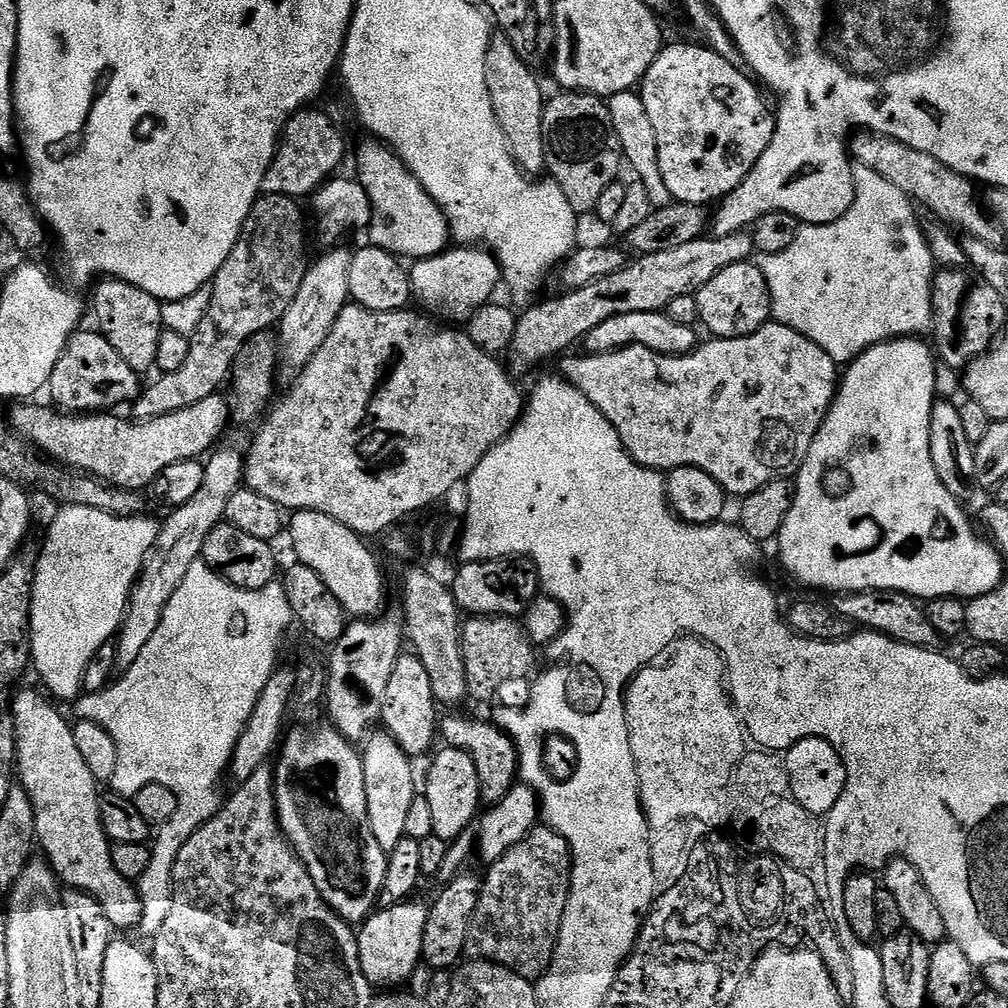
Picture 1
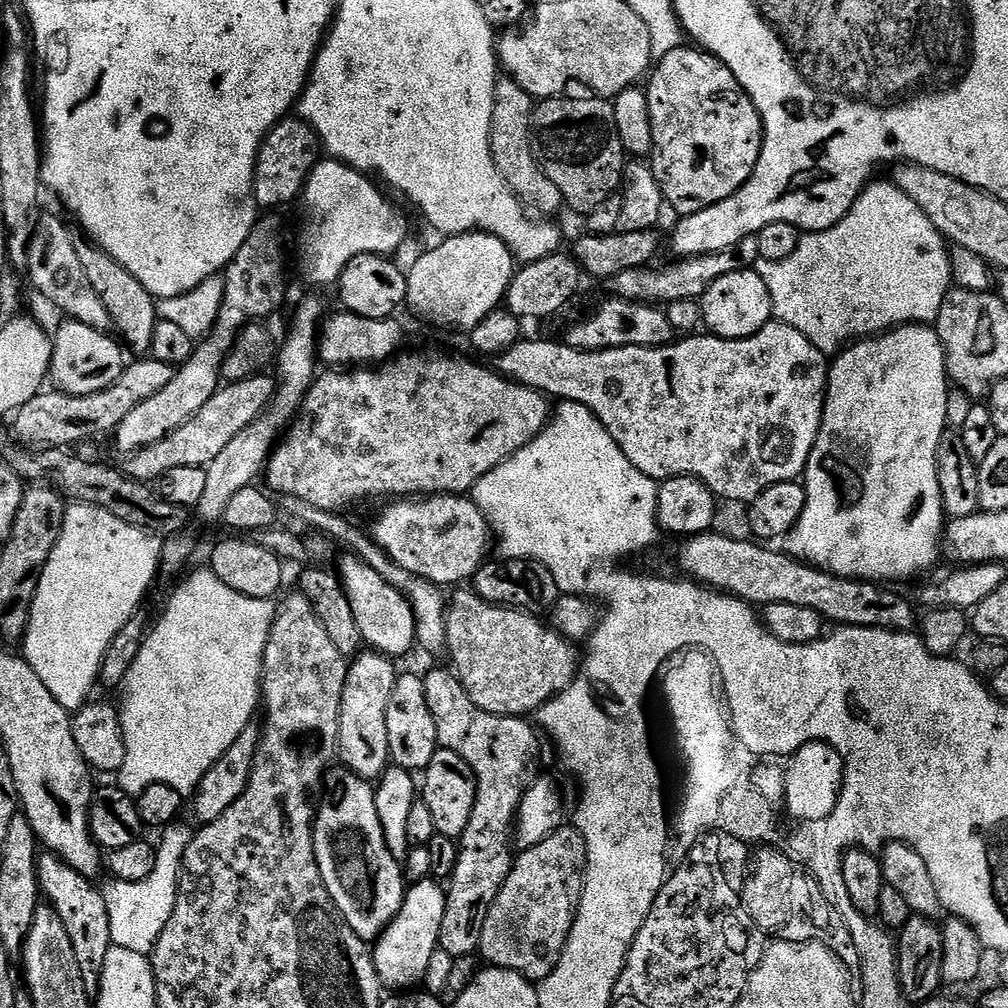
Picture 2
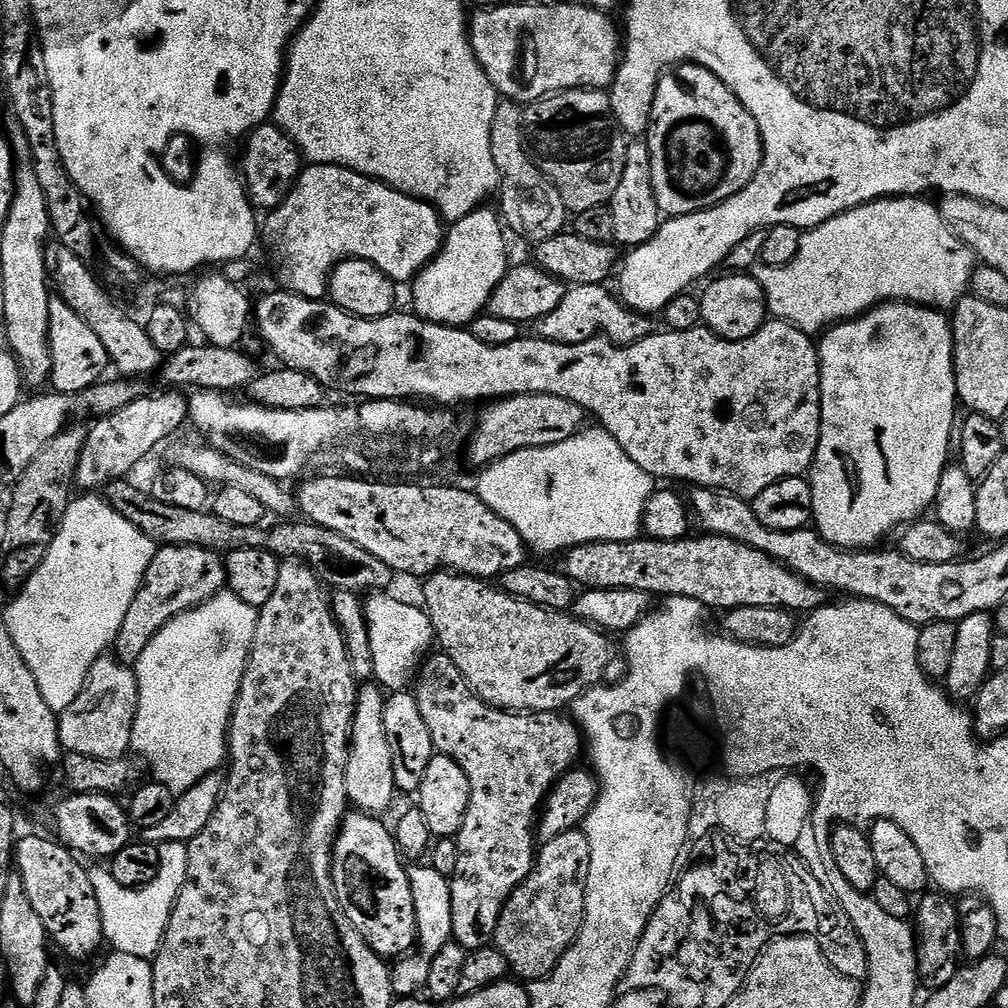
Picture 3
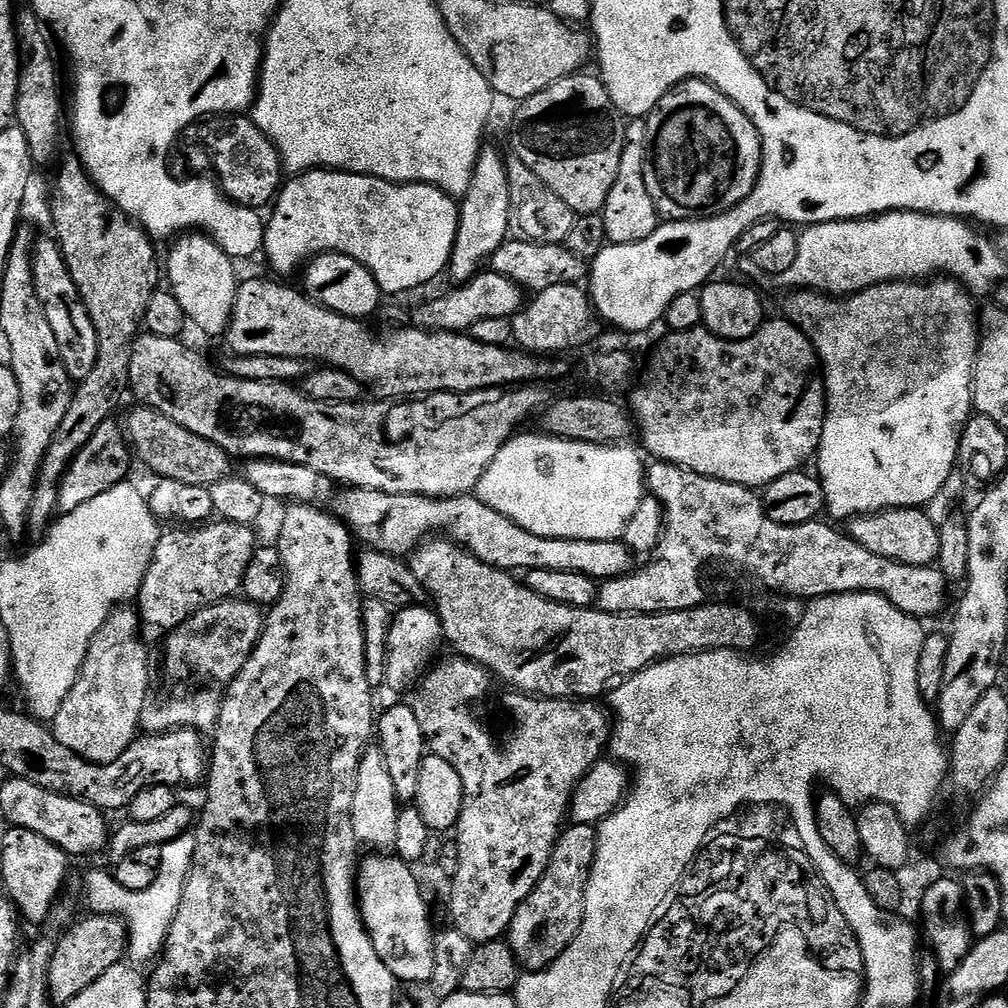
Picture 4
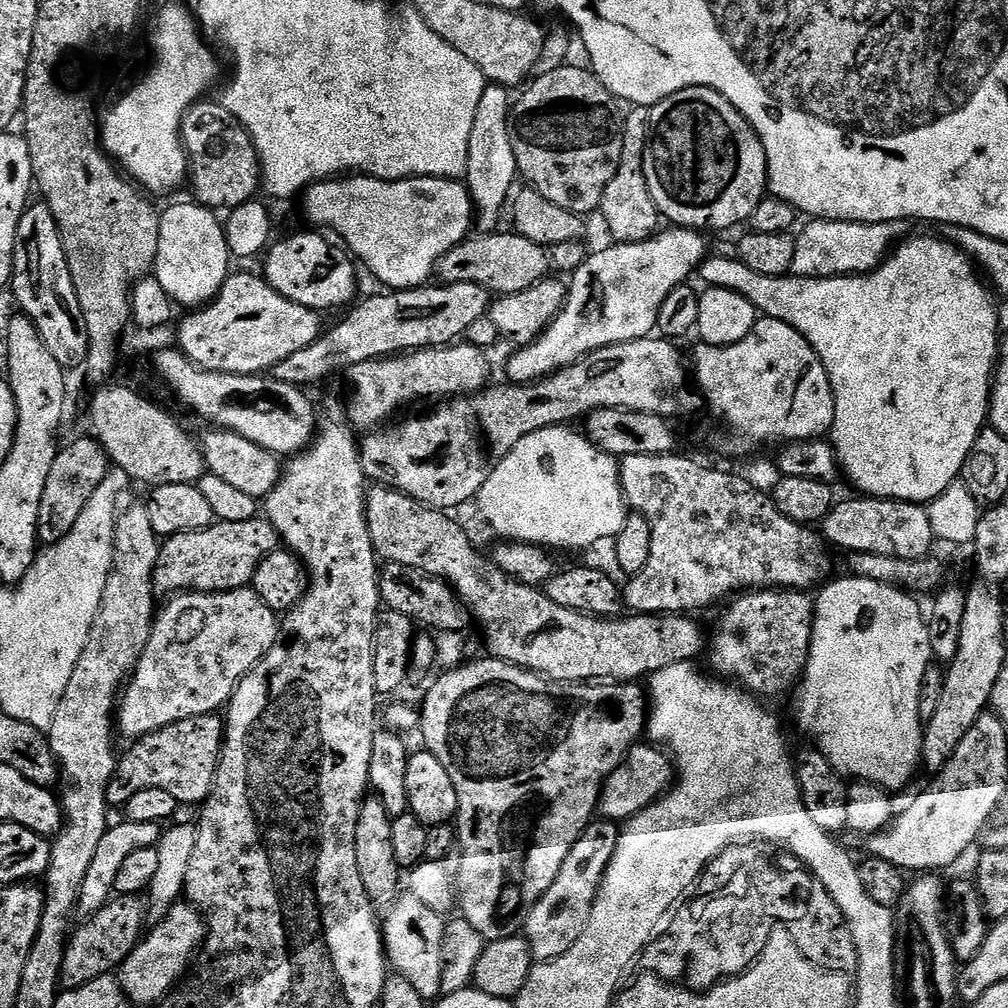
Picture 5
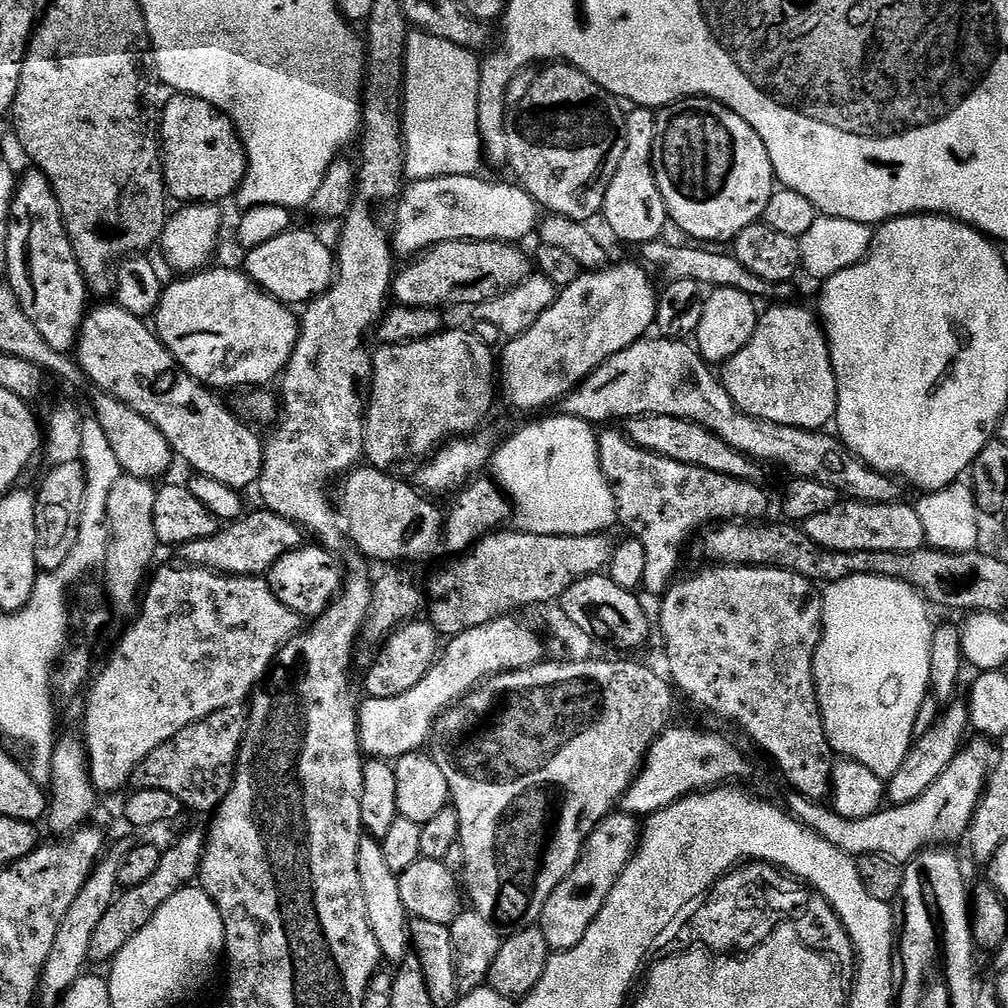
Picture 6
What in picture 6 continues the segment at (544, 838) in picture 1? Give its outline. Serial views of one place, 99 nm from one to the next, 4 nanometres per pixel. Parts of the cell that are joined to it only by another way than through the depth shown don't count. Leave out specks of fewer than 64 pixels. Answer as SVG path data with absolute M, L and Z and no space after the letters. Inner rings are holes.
M616 810L588 835L574 870L570 870L554 894L550 894L538 921L538 927L553 953L568 952L586 938L586 930L590 930L594 918L598 918L606 898L610 898L610 890L614 890L618 878L636 855L641 831L637 817Z

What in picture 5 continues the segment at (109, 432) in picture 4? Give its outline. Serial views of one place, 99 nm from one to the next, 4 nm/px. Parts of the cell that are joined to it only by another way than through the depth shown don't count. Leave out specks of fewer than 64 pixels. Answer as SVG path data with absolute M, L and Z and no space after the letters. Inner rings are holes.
M95 438L76 440L59 449L54 458L54 467L50 470L50 479L46 481L46 490L42 493L42 502L38 510L38 526L40 527L40 544L47 546L57 544L78 522L78 514L94 498L94 490L102 486L102 478L106 478L110 461L103 445Z

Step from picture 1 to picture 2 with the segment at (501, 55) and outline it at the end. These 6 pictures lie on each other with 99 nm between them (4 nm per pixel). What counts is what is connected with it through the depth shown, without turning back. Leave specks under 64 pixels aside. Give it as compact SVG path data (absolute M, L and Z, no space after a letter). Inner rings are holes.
M510 78L497 79L494 86L494 114L490 122L490 154L494 158L494 166L498 174L508 184L508 189L516 195L520 203L529 213L540 218L552 218L559 208L565 207L562 194L550 178L540 169L536 155L532 153L532 113L534 111L534 97L518 82Z

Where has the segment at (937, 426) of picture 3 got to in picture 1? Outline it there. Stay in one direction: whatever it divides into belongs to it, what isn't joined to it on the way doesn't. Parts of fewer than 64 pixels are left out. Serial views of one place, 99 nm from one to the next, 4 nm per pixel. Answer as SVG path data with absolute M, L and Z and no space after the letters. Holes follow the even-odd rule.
M901 338L888 340L885 344L875 344L853 360L843 369L842 379L838 384L836 401L832 409L826 414L826 418L820 427L820 433L814 438L814 442L808 451L808 457L804 459L804 465L794 477L796 485L796 497L790 506L790 514L786 514L786 522L782 526L778 537L780 544L780 560L784 568L800 584L808 588L817 588L820 592L904 592L907 596L919 598L927 602L937 600L939 596L959 596L971 598L990 594L1006 578L1004 572L1005 557L1000 555L1000 549L992 543L987 535L981 534L972 525L968 517L965 505L942 486L938 478L938 470L934 470L934 458L930 458L930 416L932 407L936 405L938 393L936 393L936 364L937 357L933 349L924 345L920 338Z

